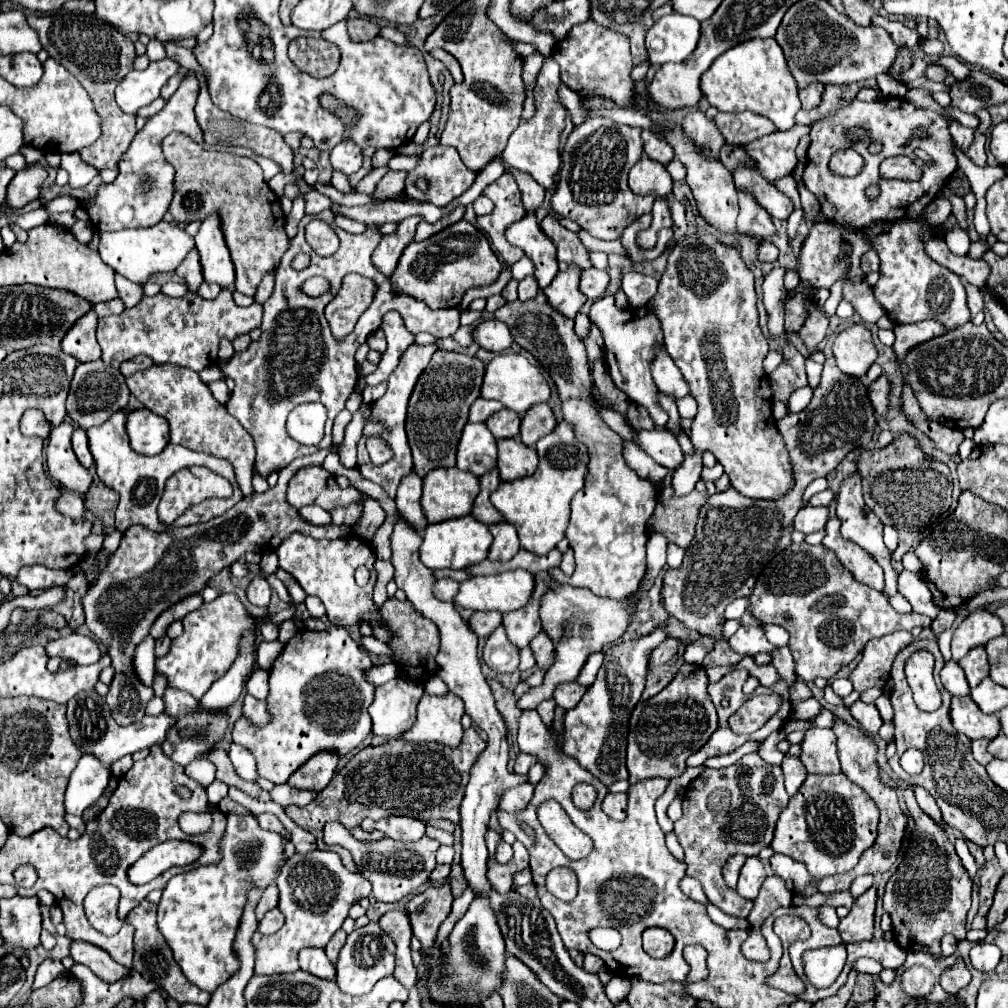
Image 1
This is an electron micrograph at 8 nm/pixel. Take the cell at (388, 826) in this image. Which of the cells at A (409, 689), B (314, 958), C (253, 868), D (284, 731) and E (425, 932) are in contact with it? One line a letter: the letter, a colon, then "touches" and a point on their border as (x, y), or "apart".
A: apart
B: apart
C: apart
D: apart
E: apart

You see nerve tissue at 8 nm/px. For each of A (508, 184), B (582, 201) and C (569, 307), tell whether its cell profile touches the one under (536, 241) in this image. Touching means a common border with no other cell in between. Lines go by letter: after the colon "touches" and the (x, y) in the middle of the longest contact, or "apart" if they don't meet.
A: touches (507, 238)
B: apart
C: touches (551, 281)

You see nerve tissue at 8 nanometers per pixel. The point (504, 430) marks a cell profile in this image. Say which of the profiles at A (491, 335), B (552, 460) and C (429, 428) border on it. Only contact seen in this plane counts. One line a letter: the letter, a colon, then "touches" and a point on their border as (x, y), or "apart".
A: apart
B: apart
C: apart

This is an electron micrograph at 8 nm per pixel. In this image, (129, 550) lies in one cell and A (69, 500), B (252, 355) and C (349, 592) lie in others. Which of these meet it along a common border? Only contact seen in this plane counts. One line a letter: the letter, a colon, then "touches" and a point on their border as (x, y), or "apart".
A: apart
B: touches (321, 448)
C: touches (311, 537)

